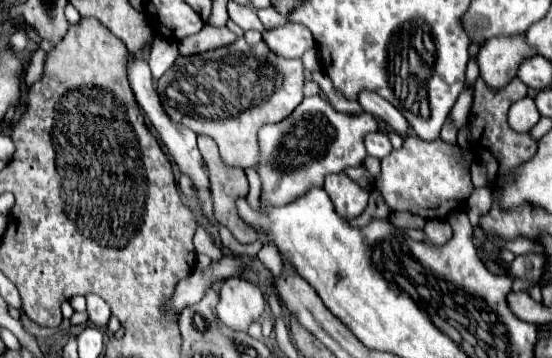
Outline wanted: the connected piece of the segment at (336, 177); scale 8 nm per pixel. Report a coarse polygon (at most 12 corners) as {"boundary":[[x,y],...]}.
{"boundary":[[344,172],[328,174],[324,190],[342,218],[358,218],[368,204]]}

